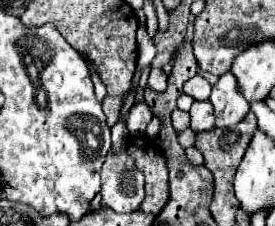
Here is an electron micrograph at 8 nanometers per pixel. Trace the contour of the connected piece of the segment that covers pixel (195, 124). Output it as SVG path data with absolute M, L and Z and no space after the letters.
M209 100L207 102L193 102L193 106L189 108L189 116L191 116L191 130L193 132L213 130L215 114L213 114L213 106Z

